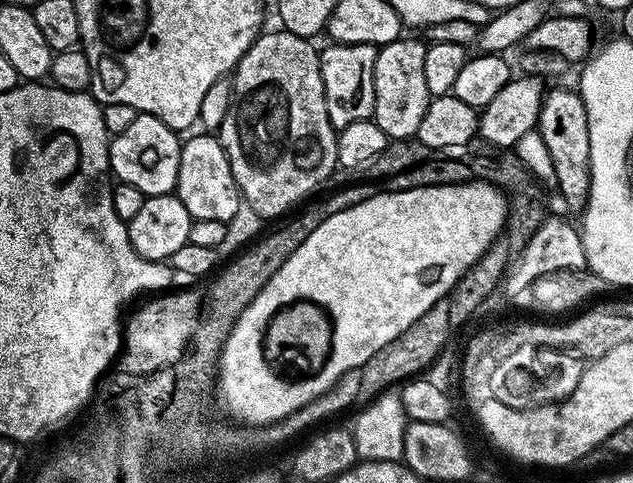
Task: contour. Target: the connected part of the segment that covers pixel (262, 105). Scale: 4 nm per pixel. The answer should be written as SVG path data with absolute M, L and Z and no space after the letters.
M261 31L248 52L231 73L230 110L218 130L226 150L230 170L236 176L243 203L260 216L280 216L303 196L308 196L332 171L337 171L336 138L338 129L330 122L326 94L320 73L320 58L311 39L293 32L266 34Z

